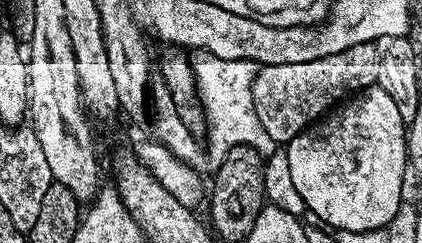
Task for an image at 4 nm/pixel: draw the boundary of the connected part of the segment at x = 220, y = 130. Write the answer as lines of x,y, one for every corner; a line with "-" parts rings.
197,53
194,58
196,94
203,110
208,134
208,158
211,165
221,164
224,154
236,145
248,145
264,158
270,156
276,147
268,132
260,126
252,98
252,82
260,66
254,60
224,59
216,55

